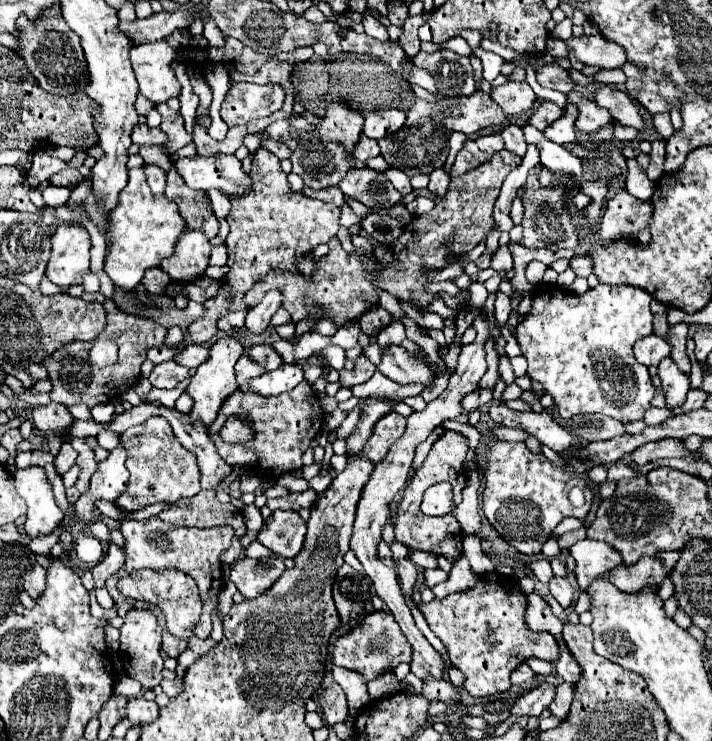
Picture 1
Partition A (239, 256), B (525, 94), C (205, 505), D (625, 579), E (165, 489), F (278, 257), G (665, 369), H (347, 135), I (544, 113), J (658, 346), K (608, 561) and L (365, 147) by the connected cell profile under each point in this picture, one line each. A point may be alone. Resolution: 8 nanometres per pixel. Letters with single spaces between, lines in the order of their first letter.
A F
B
C
D
E
G
H
I
J
K
L

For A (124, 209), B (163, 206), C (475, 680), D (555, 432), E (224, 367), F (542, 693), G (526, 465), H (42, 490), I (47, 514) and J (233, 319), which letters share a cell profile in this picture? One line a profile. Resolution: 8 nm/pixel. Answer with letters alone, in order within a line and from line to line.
A B
C
D
E
F
G
H I
J

